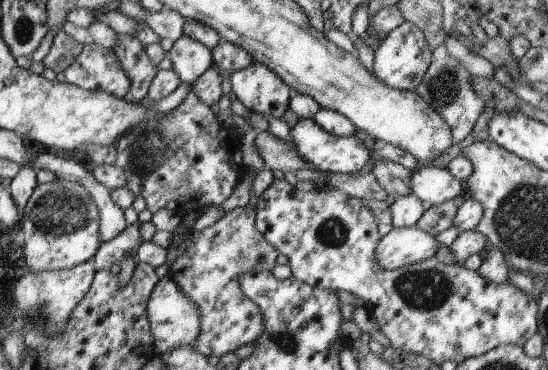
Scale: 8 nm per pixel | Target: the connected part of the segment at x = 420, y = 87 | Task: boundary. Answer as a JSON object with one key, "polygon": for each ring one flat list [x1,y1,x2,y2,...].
{"polygon":[[443,43,432,50,429,66,427,66,421,82,415,87,414,93,423,98,423,102,426,102,429,108,441,115,443,122,451,129,453,144,458,144,472,132,479,115,485,111,483,100,471,88,471,75,460,62,447,54]]}

